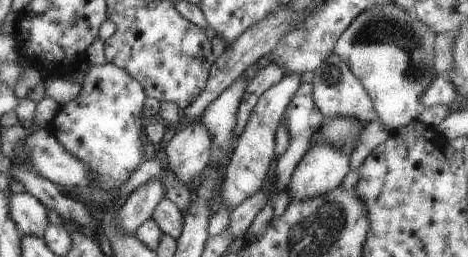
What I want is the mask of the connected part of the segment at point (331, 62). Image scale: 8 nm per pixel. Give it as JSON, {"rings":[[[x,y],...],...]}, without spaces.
{"rings":[[[333,53],[323,60],[314,70],[313,101],[327,118],[338,118],[347,116],[358,119],[366,124],[376,119],[374,103],[365,86],[357,79],[357,76],[350,70],[348,63],[343,61],[337,54]]]}

